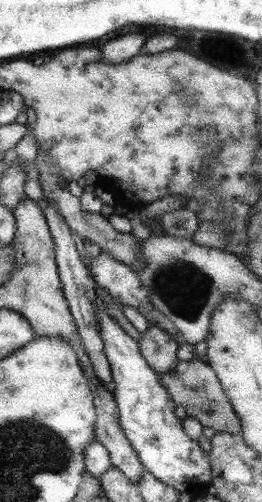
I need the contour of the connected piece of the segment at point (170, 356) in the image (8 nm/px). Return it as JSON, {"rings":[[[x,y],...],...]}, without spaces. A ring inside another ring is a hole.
{"rings":[[[150,326],[139,339],[141,354],[147,364],[157,373],[173,370],[180,360],[177,358],[179,343],[158,326]]]}

